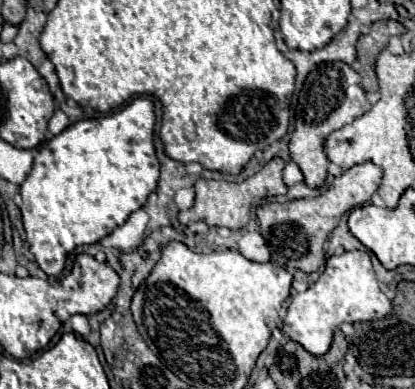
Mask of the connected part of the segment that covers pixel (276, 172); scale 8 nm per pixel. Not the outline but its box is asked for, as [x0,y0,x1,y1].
[178,157,288,229]

